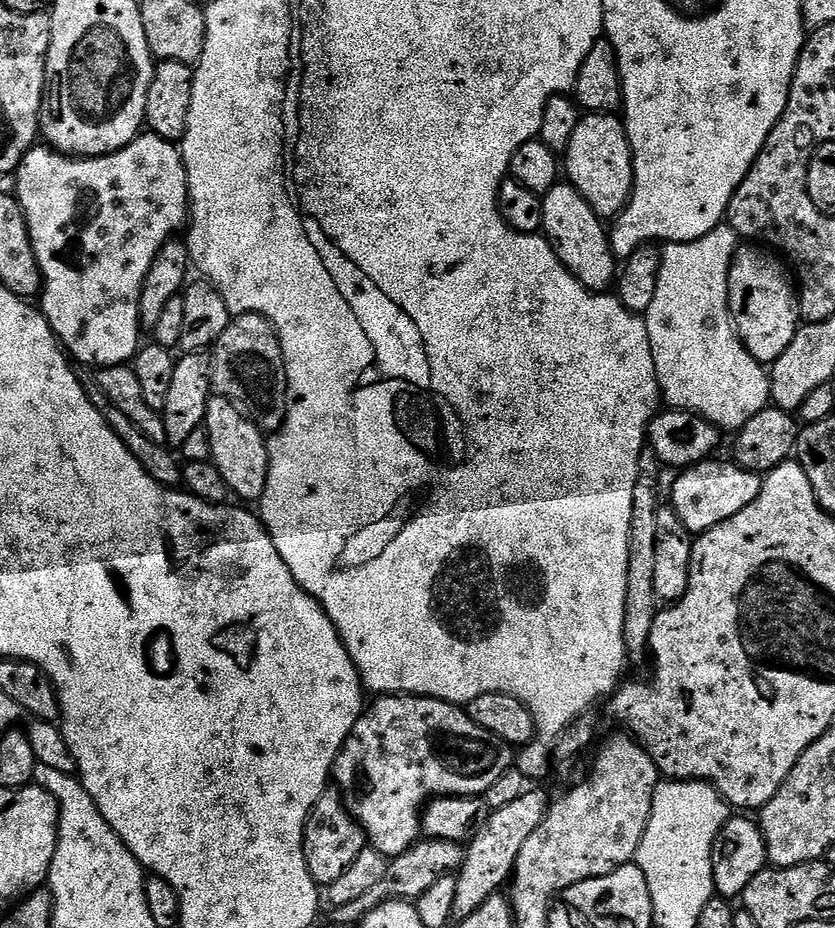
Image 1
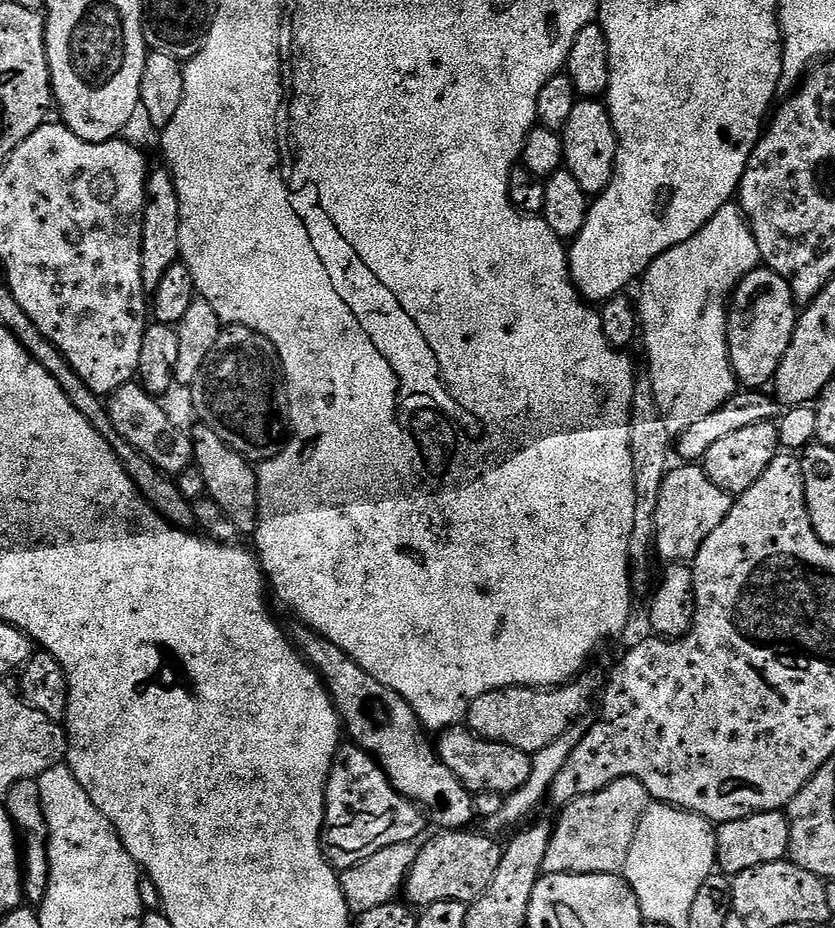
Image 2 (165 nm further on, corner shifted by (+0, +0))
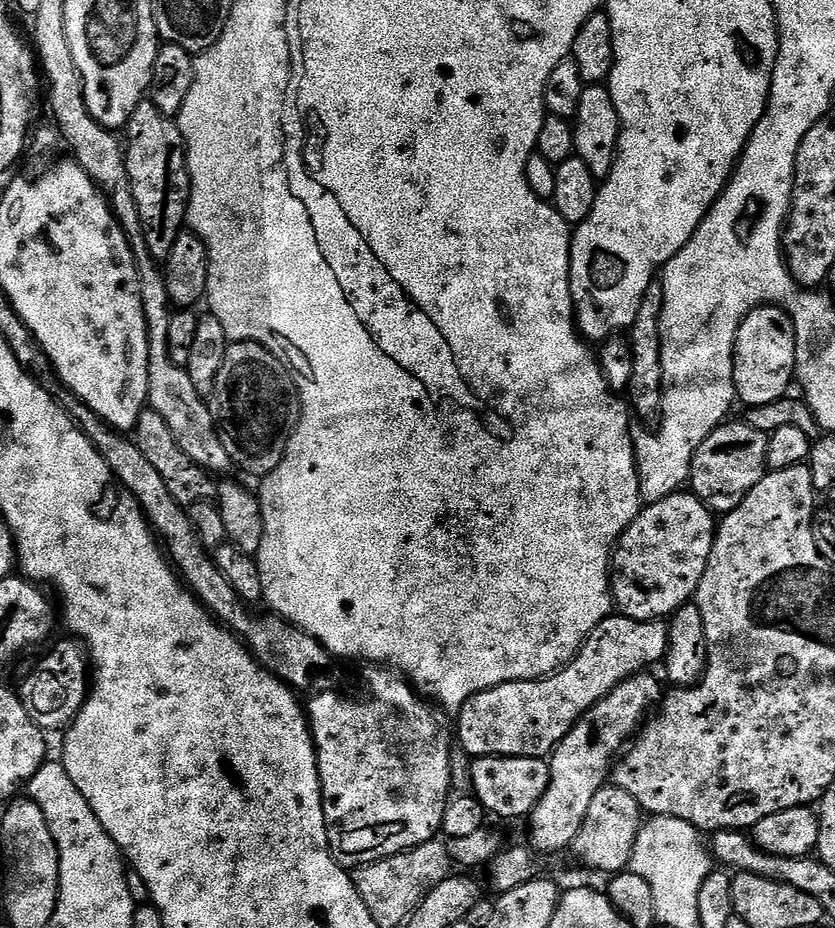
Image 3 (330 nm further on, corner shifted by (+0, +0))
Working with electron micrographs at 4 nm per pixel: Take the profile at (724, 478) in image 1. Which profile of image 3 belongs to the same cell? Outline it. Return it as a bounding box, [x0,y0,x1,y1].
[610,490,718,620]

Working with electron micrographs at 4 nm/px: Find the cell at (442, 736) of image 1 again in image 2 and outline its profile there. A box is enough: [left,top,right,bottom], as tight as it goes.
[438,726,532,794]

